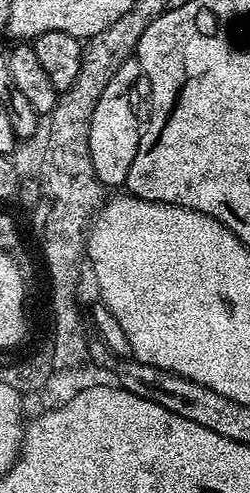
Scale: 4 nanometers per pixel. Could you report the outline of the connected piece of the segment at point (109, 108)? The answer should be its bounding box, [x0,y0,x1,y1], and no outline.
[89,59,141,189]

